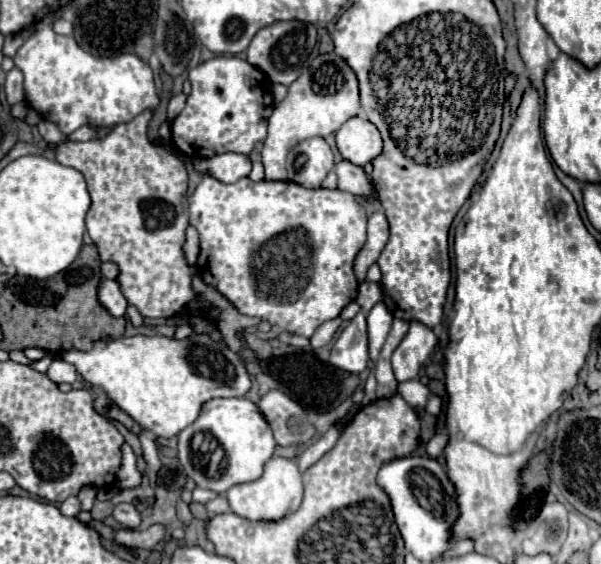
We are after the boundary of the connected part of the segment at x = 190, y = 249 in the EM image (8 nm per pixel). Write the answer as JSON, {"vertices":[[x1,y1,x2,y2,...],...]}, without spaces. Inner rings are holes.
{"vertices":[[189,227,187,233,185,233,183,253,185,253,185,259,187,259,189,265,195,265,197,263,197,255,199,255,199,235,195,233,193,227]]}

